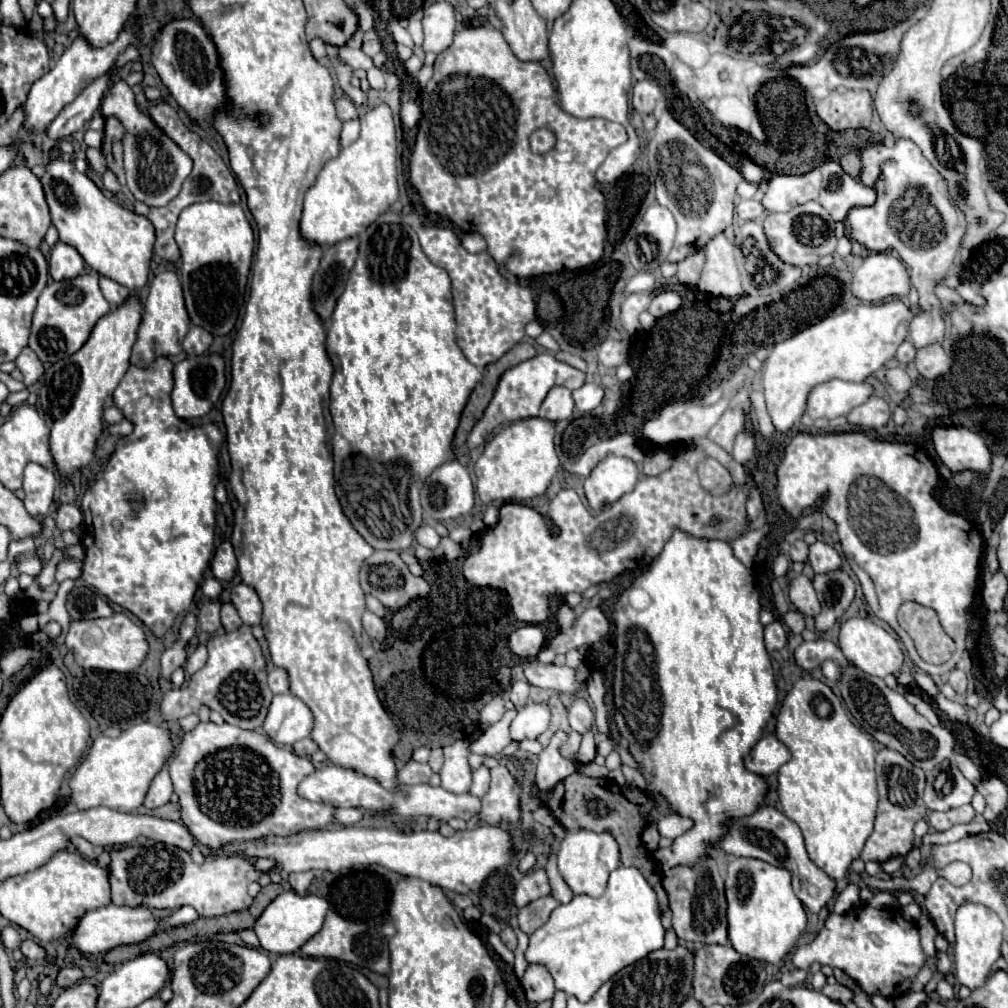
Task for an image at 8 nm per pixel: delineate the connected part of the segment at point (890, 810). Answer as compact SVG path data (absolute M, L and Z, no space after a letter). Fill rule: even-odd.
M882 749L876 755L876 775L878 775L878 811L876 811L876 827L868 837L864 851L860 853L862 861L888 861L890 857L906 855L914 847L914 825L926 817L926 807L922 801L924 795L924 771L908 765L908 759L898 751ZM910 767L910 769L908 769Z

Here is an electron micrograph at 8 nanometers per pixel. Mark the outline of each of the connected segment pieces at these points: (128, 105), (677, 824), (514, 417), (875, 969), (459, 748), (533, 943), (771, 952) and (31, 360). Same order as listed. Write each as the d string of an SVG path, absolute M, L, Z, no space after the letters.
M116 79L108 89L102 101L102 113L104 117L120 119L124 127L124 137L122 137L124 169L126 169L126 185L132 191L132 195L138 201L152 207L168 205L180 193L184 179L190 175L192 159L164 131L160 131L160 127L156 127L156 123L152 123L152 119L146 113L138 109L134 93L124 79Z
M664 815L664 817L656 819L656 827L662 837L676 839L692 827L692 821L686 817L680 817L680 815Z
M540 353L512 369L508 369L500 383L498 383L498 389L490 401L490 405L486 407L482 419L478 421L478 425L472 429L470 437L468 437L468 443L464 447L460 447L456 451L456 455L464 455L468 453L470 449L478 447L484 443L486 435L498 427L498 425L504 425L504 423L512 423L512 421L518 421L518 419L528 419L528 417L536 417L538 415L538 409L548 393L548 389L552 389L554 385L564 385L568 389L578 389L586 383L586 373L576 369L576 367L570 367L568 363L560 363L556 361L556 357L552 353Z
M870 905L856 907L848 913L832 913L826 925L808 945L796 947L792 963L798 969L808 969L812 963L844 969L868 995L884 995L888 999L902 997L910 991L922 965L928 961L920 945L918 929L904 919L900 911L874 909Z
M458 739L456 743L444 747L444 757L444 767L440 771L442 787L452 793L468 793L472 785L468 767L468 741Z
M618 867L610 873L608 889L602 897L594 899L588 895L576 895L570 903L556 907L550 919L530 935L530 945L524 953L524 959L530 965L532 963L544 965L550 971L556 989L564 991L566 995L574 995L578 1001L586 1003L612 975L644 959L648 953L662 949L662 945L664 945L664 927L660 923L656 893L636 867Z
M748 857L730 859L726 875L726 901L728 939L732 947L752 959L760 959L760 963L778 965L796 947L798 937L806 929L806 913L792 891L790 873L768 865L766 861Z
M26 347L20 357L16 359L16 367L24 373L24 385L34 385L42 375L44 375L44 367L42 367L42 361L36 357L36 353Z

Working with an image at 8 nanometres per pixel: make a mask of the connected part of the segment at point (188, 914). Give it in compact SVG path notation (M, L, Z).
M184 905L180 909L176 909L172 915L164 917L160 923L162 927L180 927L180 925L188 925L188 923L194 923L198 919L198 913L194 907L190 905Z

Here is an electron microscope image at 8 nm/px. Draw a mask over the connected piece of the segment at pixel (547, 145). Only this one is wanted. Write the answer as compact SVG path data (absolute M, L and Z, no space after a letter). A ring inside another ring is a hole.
M534 133L532 137L530 137L530 147L532 147L532 151L534 153L546 153L546 151L550 151L552 147L554 147L554 137L550 135L550 133Z

